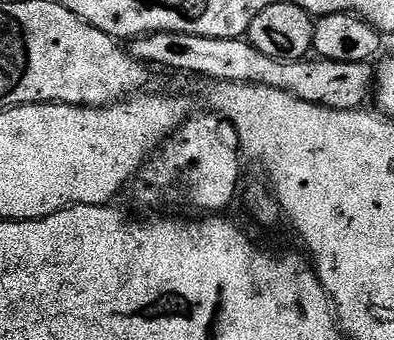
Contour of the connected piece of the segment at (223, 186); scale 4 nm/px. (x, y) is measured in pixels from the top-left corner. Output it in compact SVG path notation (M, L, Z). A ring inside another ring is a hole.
M214 112L200 118L188 117L183 125L164 141L155 151L147 165L134 179L135 202L139 206L196 206L199 212L223 212L235 198L239 186L239 162L241 151L239 137L228 118L221 118Z

